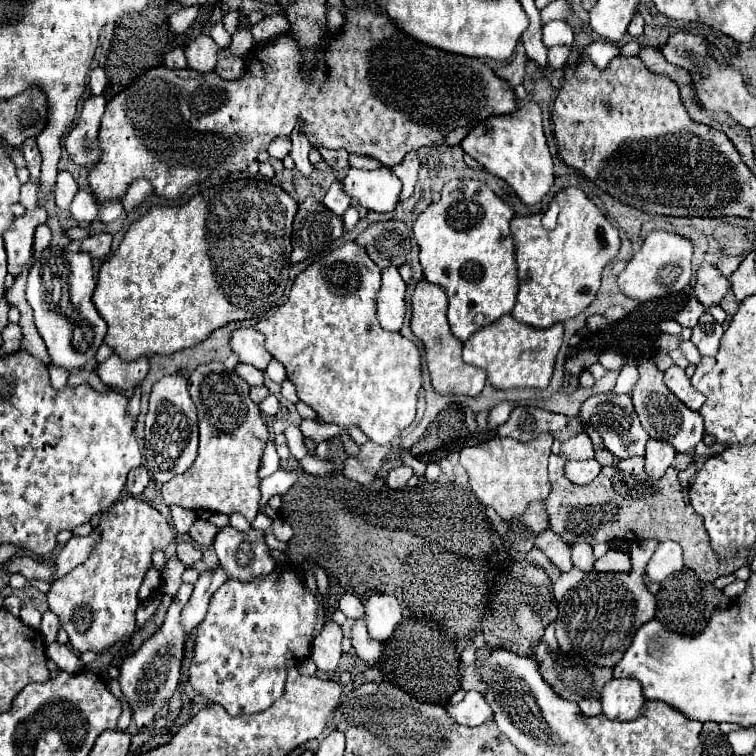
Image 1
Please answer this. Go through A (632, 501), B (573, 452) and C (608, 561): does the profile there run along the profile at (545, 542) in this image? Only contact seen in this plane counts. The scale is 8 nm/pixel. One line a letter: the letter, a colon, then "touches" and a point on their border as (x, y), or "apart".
A: touches (560, 536)
B: apart
C: apart

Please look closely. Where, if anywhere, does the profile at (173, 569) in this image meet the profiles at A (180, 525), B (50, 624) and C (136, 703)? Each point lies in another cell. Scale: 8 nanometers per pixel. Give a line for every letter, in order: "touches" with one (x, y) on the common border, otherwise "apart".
A: apart
B: apart
C: touches (178, 589)

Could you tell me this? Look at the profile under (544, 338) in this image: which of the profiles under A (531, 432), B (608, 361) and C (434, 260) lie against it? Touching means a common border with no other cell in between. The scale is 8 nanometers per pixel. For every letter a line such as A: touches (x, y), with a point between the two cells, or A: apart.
A: apart
B: apart
C: touches (485, 326)

